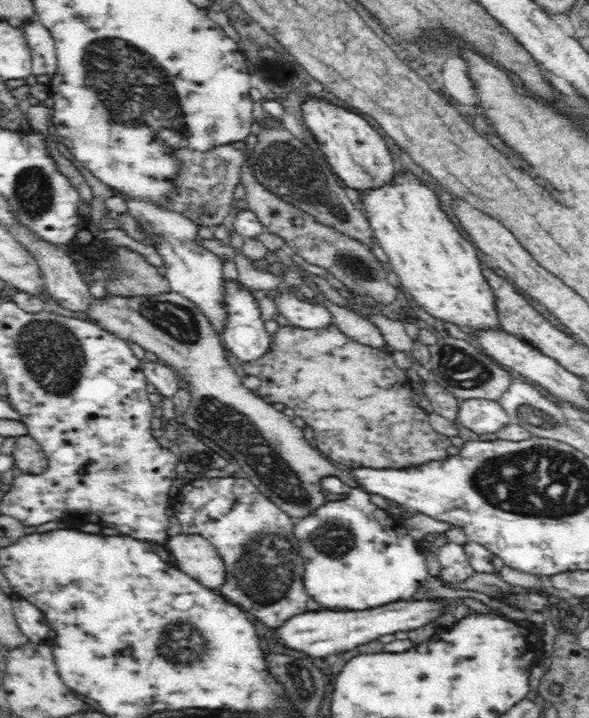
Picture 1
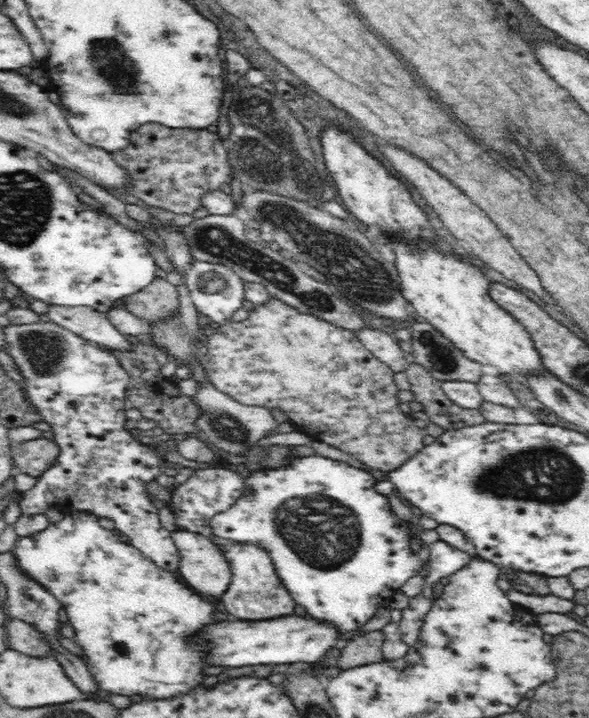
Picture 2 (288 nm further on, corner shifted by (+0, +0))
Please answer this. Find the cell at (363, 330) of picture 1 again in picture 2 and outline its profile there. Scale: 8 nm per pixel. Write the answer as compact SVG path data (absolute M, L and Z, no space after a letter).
M362 328L356 332L358 340L374 354L374 358L378 358L380 362L388 364L394 372L406 372L406 368L410 366L406 360L404 360L404 350L400 350L398 346L398 340L390 334L384 334L380 330L368 330L368 328Z

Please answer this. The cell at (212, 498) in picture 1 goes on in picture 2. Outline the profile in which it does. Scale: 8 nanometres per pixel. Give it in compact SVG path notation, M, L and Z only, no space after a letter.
M210 466L206 470L194 472L186 484L182 484L174 490L172 500L170 500L170 508L174 510L176 524L180 530L206 536L214 542L214 546L220 552L224 552L226 562L232 568L230 588L220 598L222 610L226 614L232 614L238 620L246 620L246 622L260 622L260 620L272 620L282 614L294 614L296 602L286 592L288 588L284 588L284 584L280 584L282 580L276 576L276 570L272 568L270 556L256 546L224 540L224 538L216 536L212 530L212 518L226 512L230 506L234 506L236 500L242 496L242 492L244 492L242 478L238 478L238 474L234 474L232 470Z

